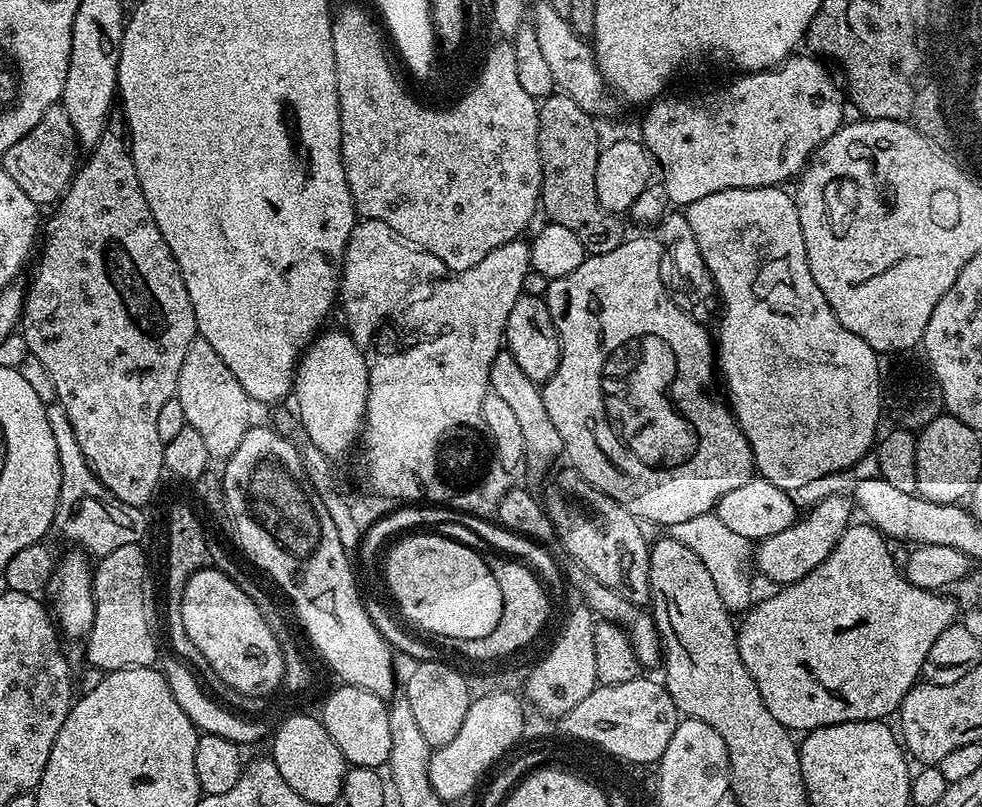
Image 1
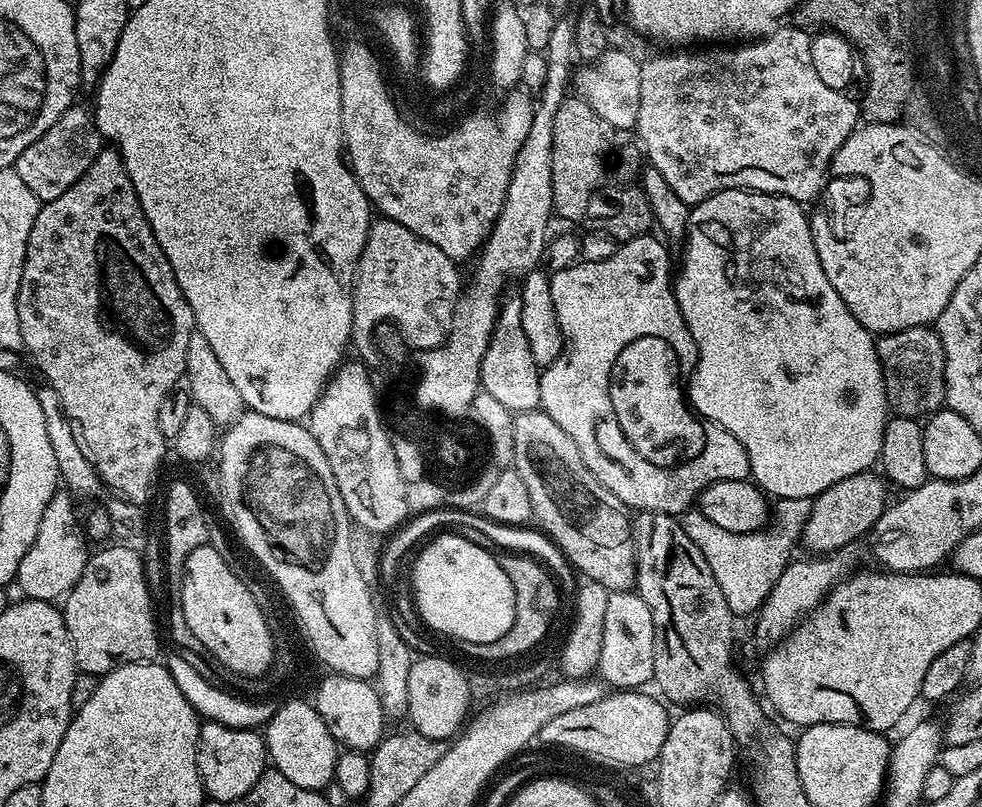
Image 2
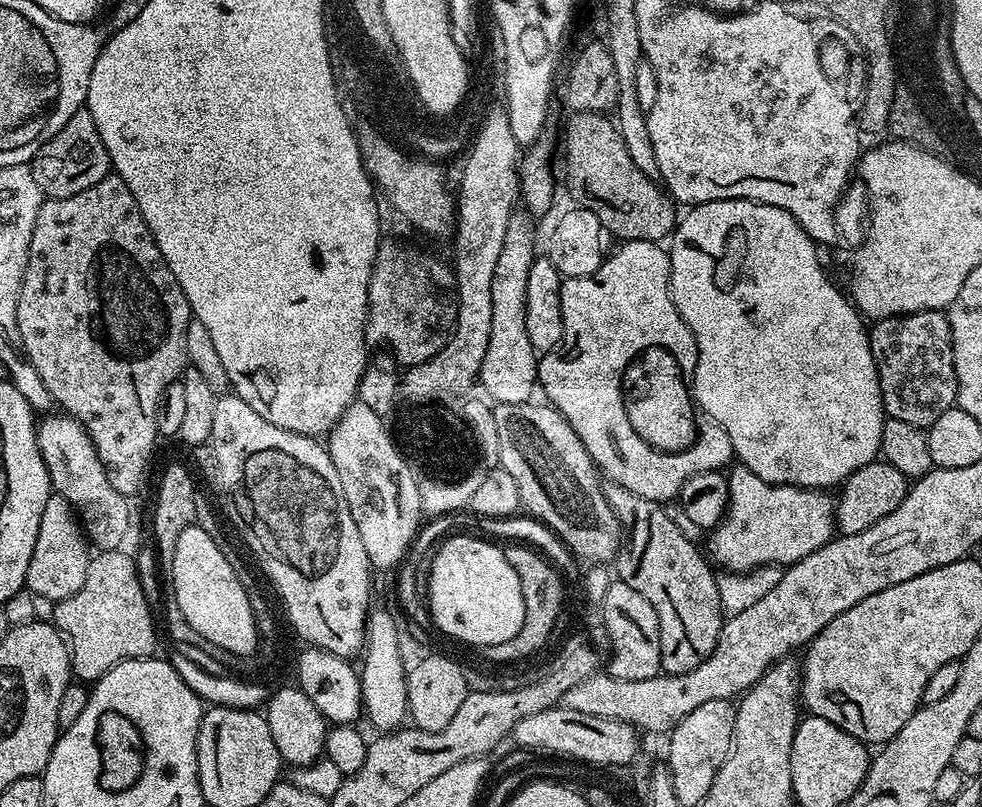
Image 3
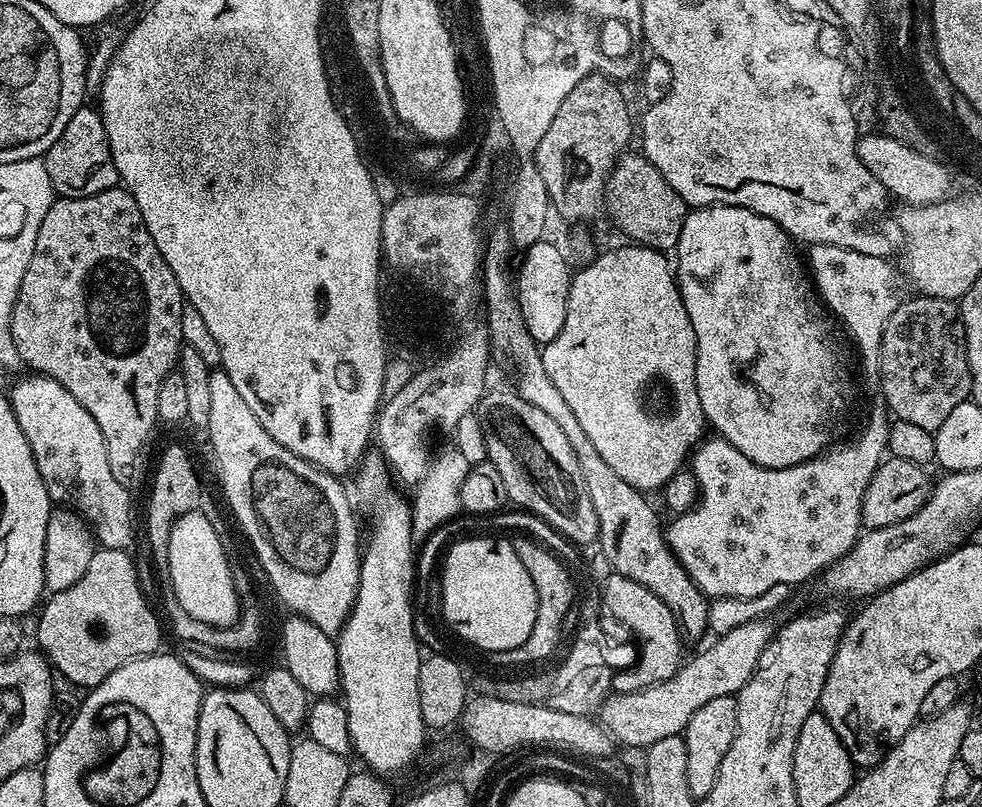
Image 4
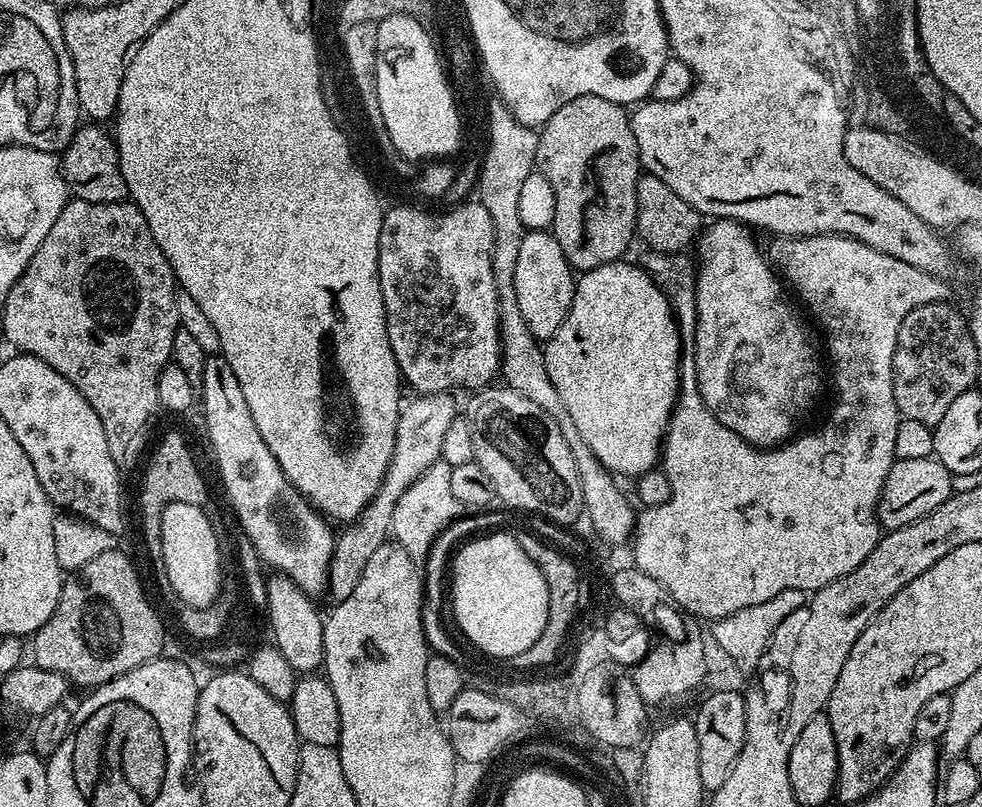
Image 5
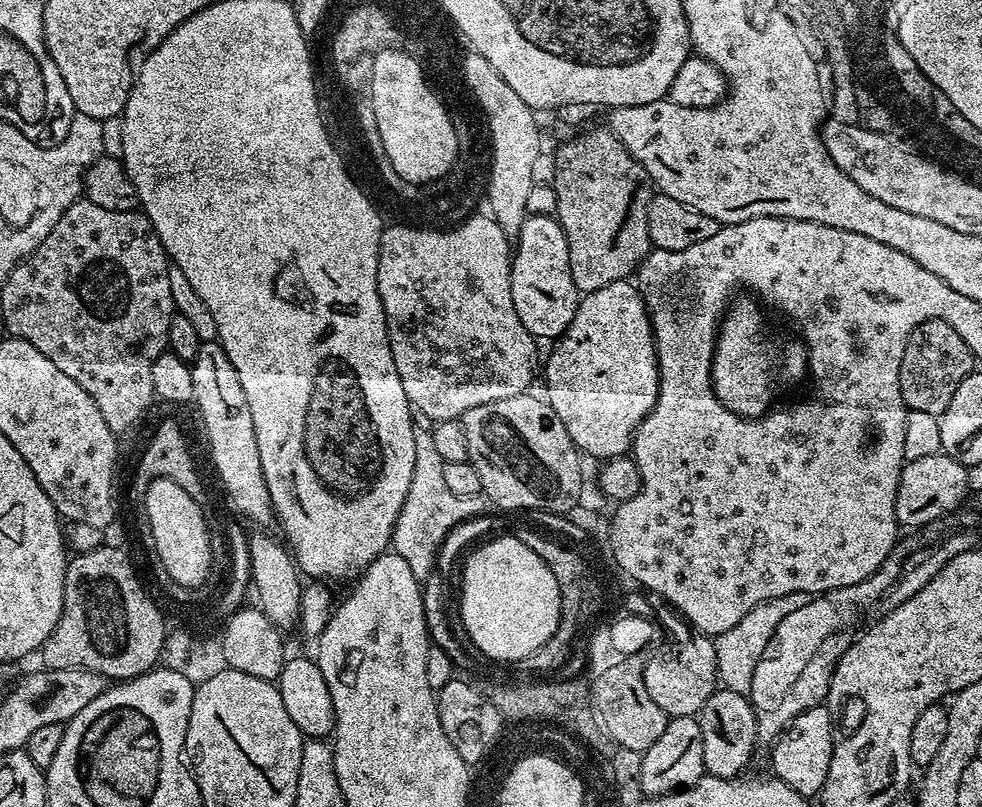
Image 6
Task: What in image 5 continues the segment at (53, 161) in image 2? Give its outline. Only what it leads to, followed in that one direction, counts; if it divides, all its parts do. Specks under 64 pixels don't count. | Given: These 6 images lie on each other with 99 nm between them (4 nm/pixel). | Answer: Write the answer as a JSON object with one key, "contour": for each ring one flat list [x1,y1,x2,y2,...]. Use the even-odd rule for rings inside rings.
{"contour":[[96,122,77,127,68,147,63,149,64,161,59,161,58,168,64,181,68,183,69,193,75,199,95,204,119,204,128,196,126,178,122,178,122,166,115,139,109,133,107,136,100,128,103,127]]}

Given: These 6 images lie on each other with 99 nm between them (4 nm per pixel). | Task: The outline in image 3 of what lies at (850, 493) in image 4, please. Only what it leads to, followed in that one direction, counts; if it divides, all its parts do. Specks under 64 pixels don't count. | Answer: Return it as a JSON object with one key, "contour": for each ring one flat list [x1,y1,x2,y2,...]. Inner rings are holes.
{"contour":[[743,466,733,467,727,477,728,511,711,529,712,541,707,548,711,563,721,564,725,573,743,574,765,566,796,564,834,539,837,531,834,500,827,491,771,484]]}

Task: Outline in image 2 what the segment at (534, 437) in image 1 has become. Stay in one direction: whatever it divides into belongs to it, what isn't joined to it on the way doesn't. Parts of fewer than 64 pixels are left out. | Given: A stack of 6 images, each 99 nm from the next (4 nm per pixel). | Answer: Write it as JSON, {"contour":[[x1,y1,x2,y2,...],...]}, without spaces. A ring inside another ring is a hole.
{"contour":[[519,294,505,295,500,302,500,312,496,315,496,325,486,354,482,354,480,387,498,398,502,406,509,408,513,414,531,412,540,408,540,373,541,369,530,354,526,336,522,334,522,298]]}

